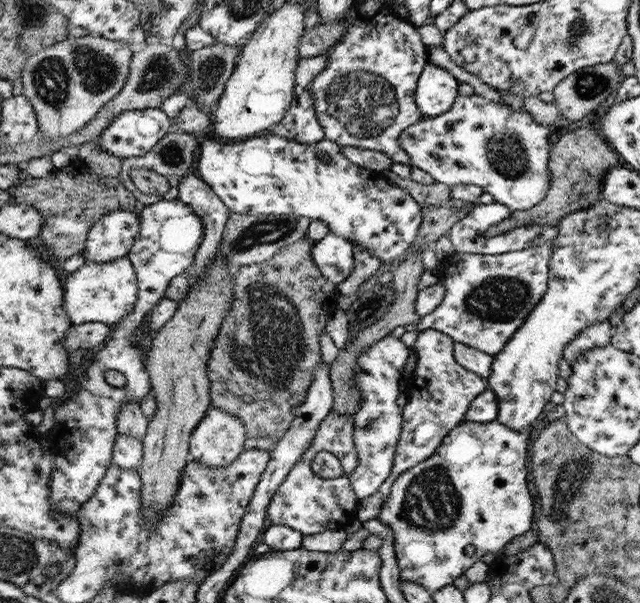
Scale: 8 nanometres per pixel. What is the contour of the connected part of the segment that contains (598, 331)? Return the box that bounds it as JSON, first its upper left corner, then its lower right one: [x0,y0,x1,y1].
[564,320,613,366]

